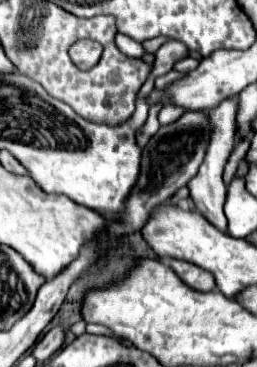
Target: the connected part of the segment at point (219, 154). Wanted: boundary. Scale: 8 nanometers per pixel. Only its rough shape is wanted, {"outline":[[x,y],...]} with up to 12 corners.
{"outline":[[236,98],[208,110],[212,140],[188,182],[196,210],[228,232],[222,172],[236,142]]}

